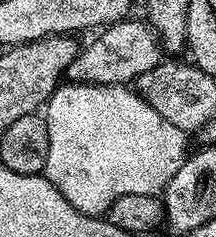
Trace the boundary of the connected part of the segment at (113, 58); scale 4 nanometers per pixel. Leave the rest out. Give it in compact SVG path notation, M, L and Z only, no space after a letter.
M136 17L123 19L120 23L111 23L108 27L99 32L100 35L93 43L85 42L80 48L80 55L74 57L74 61L69 65L66 72L69 80L77 83L101 83L104 87L114 87L117 85L131 84L142 73L154 69L162 62L162 48L159 39L156 38L155 31L148 26L147 22L136 20Z

